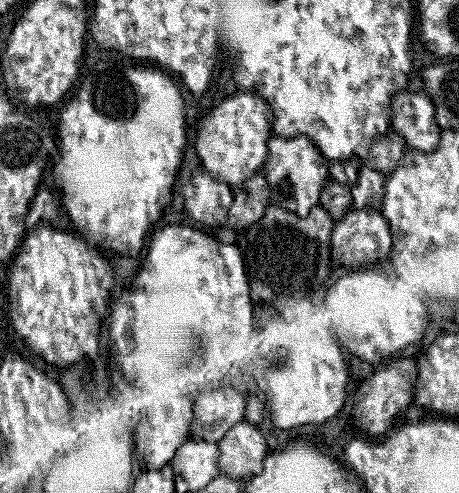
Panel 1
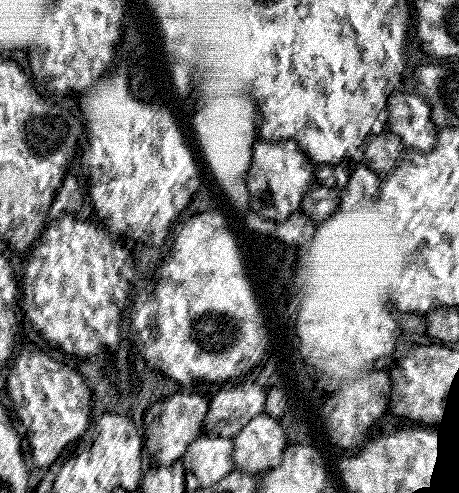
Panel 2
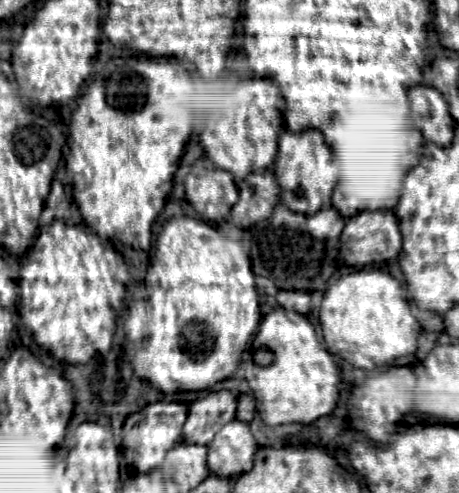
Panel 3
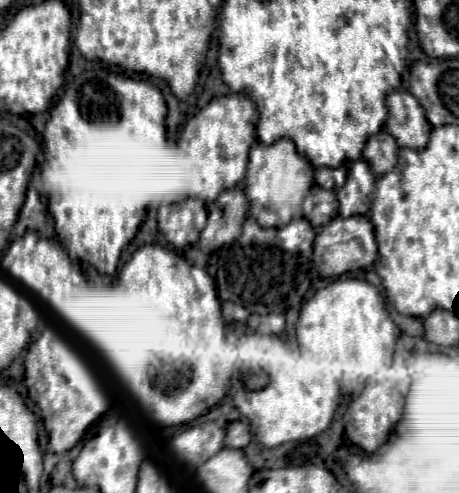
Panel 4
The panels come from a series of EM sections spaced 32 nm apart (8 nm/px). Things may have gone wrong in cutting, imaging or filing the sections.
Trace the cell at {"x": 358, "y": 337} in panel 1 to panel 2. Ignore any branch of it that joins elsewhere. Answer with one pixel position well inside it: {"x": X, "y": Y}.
{"x": 344, "y": 328}

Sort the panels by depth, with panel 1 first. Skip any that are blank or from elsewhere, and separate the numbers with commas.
1, 2, 3, 4

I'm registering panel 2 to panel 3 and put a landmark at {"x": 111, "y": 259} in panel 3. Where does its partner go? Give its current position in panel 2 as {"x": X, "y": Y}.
{"x": 119, "y": 255}

